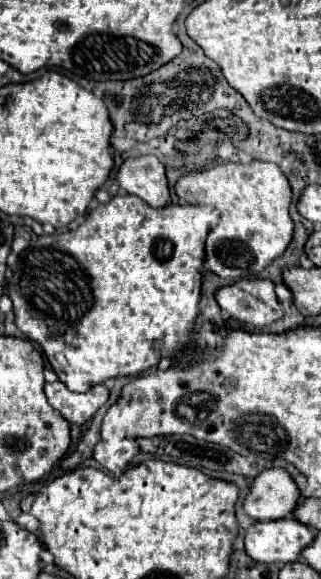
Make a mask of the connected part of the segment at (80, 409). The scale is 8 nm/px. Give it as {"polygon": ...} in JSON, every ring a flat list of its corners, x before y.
{"polygon":[[53,381,53,383,45,383,45,395,47,395,47,401,69,423,83,425,109,399,109,389,105,383,99,383,85,393,71,393,61,381]]}

